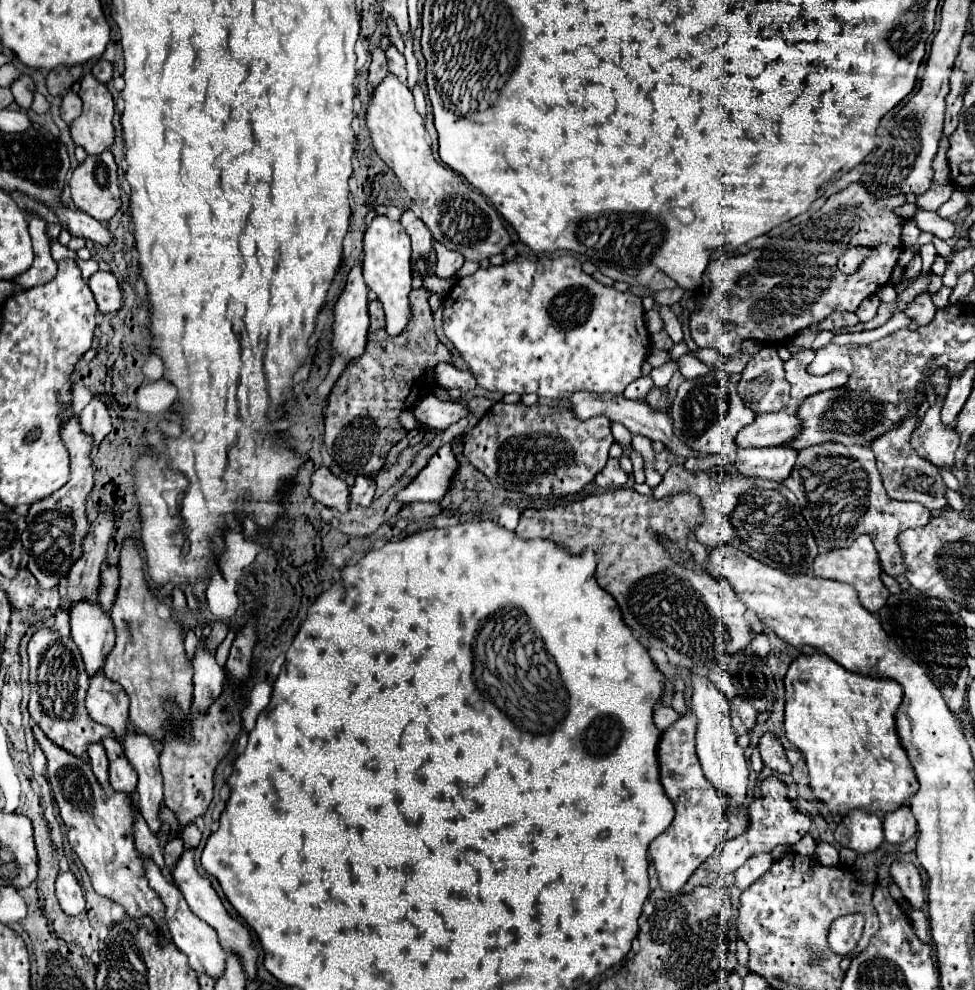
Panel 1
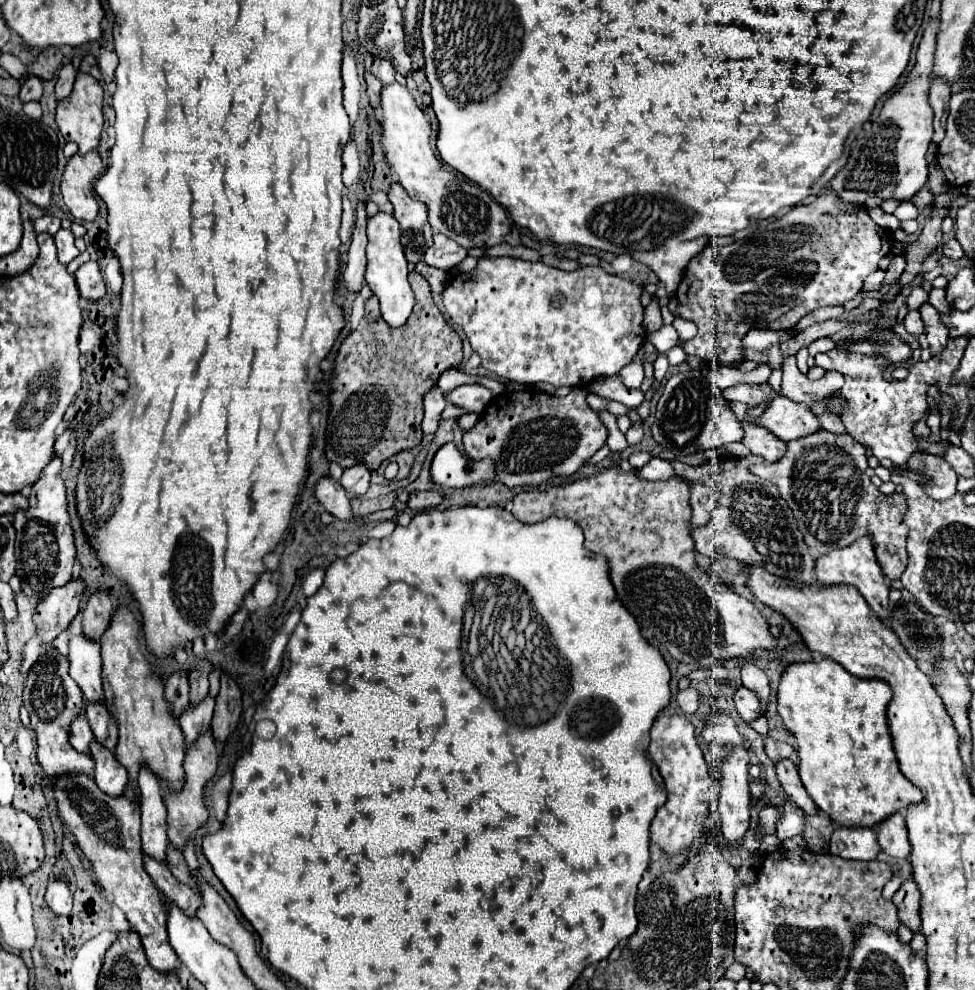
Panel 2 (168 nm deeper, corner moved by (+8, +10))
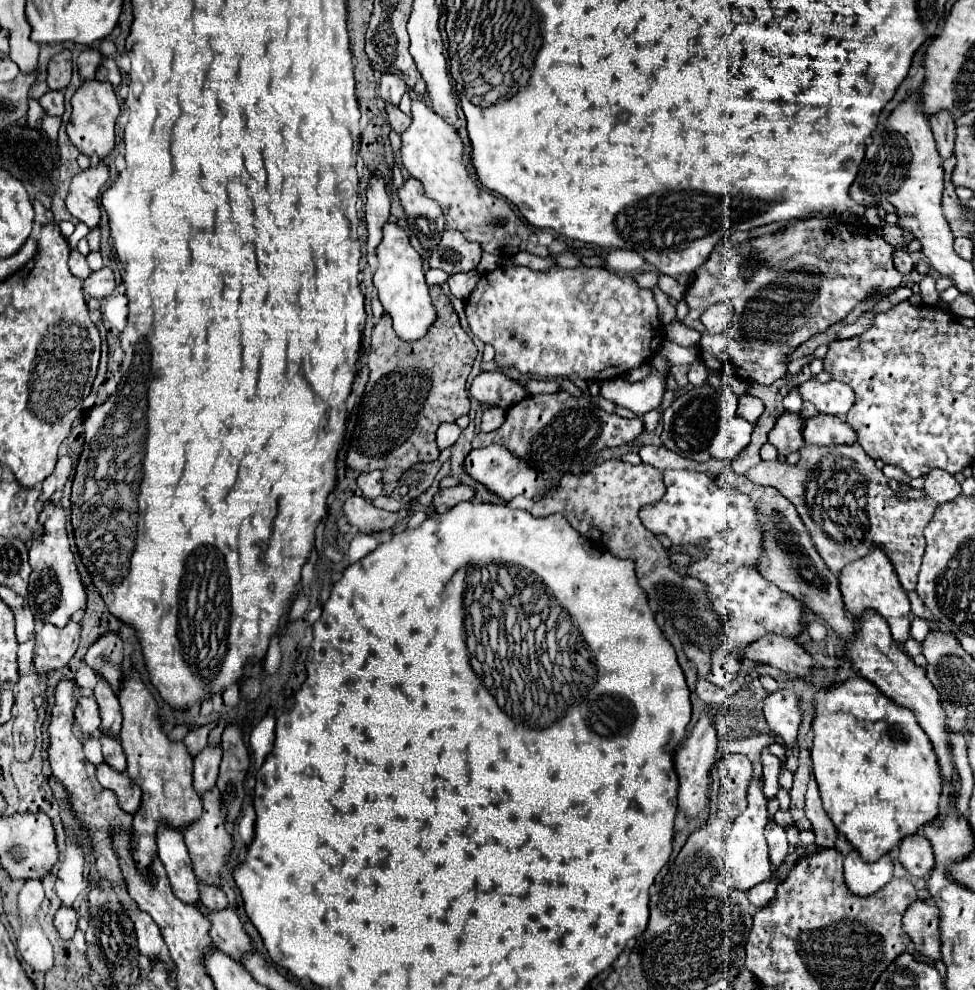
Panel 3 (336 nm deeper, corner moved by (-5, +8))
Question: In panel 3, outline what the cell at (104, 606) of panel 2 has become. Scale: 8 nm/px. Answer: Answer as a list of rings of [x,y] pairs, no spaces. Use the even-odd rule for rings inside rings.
[[[105,633],[101,639],[97,639],[87,655],[85,663],[109,683],[113,693],[117,695],[123,683],[123,643],[117,633]]]

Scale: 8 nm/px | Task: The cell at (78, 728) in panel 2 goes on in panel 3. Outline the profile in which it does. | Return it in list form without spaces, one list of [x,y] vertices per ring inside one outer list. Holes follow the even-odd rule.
[[[81,697],[75,707],[75,721],[85,735],[95,735],[99,731],[99,709],[95,697]]]

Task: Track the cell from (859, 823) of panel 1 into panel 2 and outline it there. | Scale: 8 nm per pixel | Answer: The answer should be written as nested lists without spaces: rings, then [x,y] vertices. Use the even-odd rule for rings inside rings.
[[[836,827],[830,837],[830,853],[844,859],[872,861],[878,851],[880,845],[872,827]]]

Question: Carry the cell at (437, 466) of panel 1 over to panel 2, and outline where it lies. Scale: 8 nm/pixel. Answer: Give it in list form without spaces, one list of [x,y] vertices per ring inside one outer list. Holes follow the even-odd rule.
[[[444,443],[436,451],[436,455],[432,459],[432,467],[430,467],[432,483],[440,489],[468,487],[468,485],[480,483],[492,475],[494,475],[494,463],[490,459],[472,463],[472,471],[470,471],[466,457],[462,457],[462,453],[456,449],[454,443]]]

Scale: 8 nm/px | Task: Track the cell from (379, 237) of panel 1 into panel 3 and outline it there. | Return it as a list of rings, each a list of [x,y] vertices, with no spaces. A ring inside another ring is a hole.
[[[395,223],[383,225],[383,239],[377,247],[377,271],[373,275],[373,285],[379,291],[379,301],[393,319],[393,329],[403,341],[417,341],[427,335],[437,313],[429,297],[429,287],[425,283],[425,271],[419,253],[411,247],[407,233]]]

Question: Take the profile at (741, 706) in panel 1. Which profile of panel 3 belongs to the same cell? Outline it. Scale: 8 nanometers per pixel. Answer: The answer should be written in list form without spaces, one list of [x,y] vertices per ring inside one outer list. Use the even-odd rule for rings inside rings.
[[[779,689],[763,701],[763,715],[767,725],[783,739],[789,751],[793,751],[791,745],[797,741],[797,729],[801,725],[799,701],[801,699],[791,689]]]

